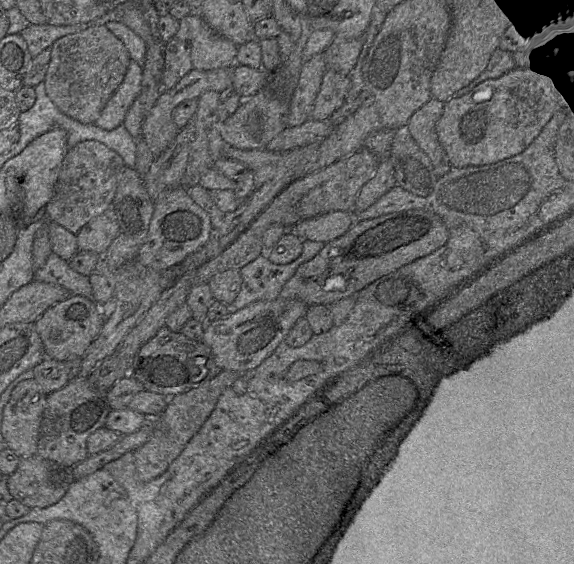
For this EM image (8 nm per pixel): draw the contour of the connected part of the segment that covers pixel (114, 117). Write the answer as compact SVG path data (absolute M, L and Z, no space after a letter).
M131 60L123 81L105 104L94 125L104 130L122 125L129 107L140 94L141 74L142 65Z

